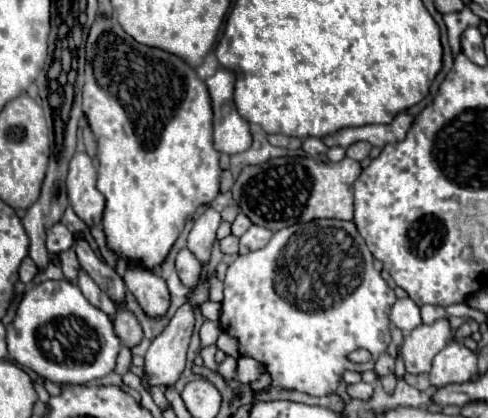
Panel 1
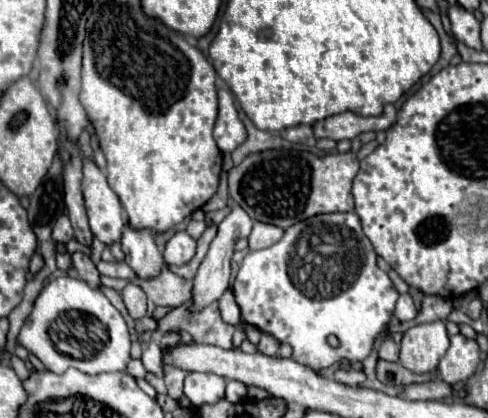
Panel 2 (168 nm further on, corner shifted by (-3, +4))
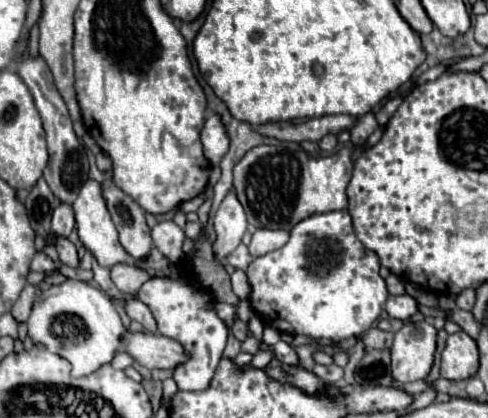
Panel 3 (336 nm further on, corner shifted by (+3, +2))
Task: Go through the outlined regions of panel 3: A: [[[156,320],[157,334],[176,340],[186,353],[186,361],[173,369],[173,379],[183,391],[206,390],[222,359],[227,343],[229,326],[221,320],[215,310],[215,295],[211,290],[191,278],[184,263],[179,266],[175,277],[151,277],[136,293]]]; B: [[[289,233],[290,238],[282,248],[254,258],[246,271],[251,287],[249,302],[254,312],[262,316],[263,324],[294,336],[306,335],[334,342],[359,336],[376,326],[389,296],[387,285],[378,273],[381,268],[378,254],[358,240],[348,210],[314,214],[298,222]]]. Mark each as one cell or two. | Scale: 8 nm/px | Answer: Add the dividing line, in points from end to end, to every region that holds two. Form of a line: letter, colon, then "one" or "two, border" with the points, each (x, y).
A: one
B: one

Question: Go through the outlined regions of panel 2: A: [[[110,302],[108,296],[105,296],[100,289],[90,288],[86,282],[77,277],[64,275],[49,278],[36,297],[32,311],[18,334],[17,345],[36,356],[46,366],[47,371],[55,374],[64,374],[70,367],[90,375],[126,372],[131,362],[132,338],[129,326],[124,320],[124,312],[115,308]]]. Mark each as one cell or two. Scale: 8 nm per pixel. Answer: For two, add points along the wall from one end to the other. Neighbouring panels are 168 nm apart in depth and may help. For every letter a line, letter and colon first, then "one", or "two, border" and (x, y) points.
A: one

